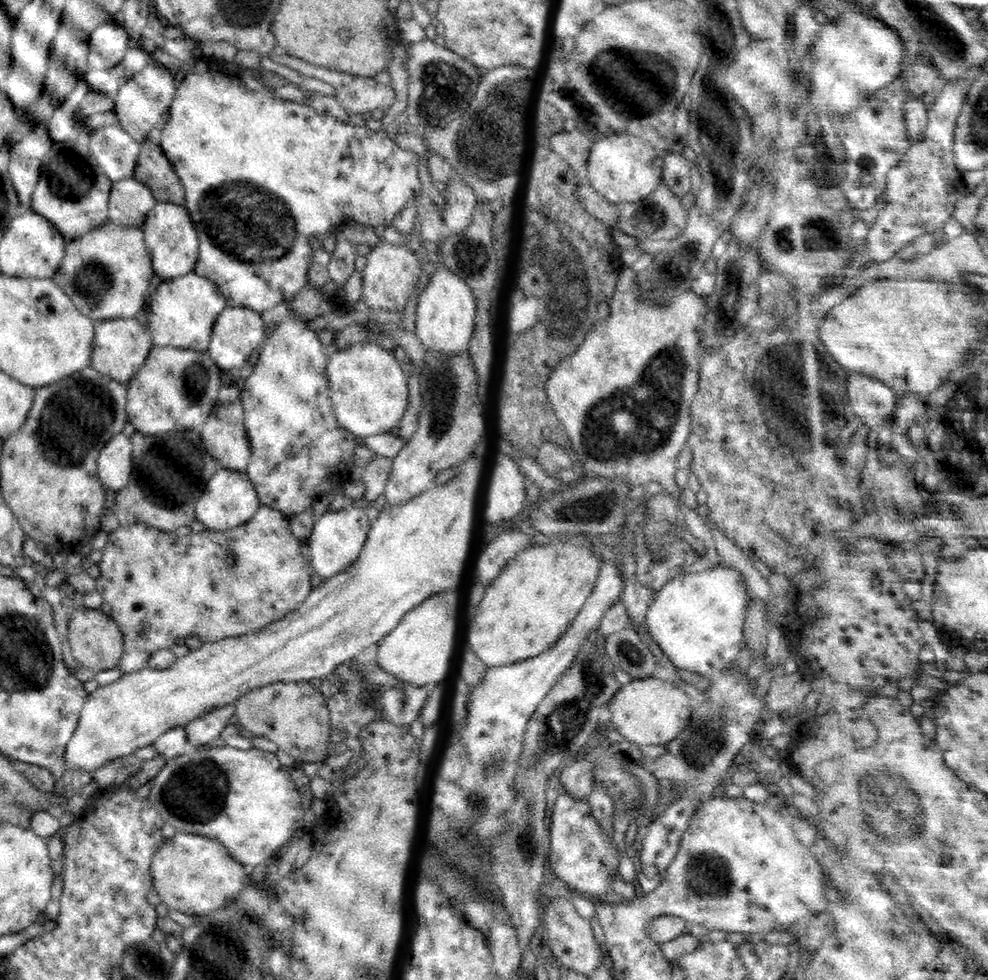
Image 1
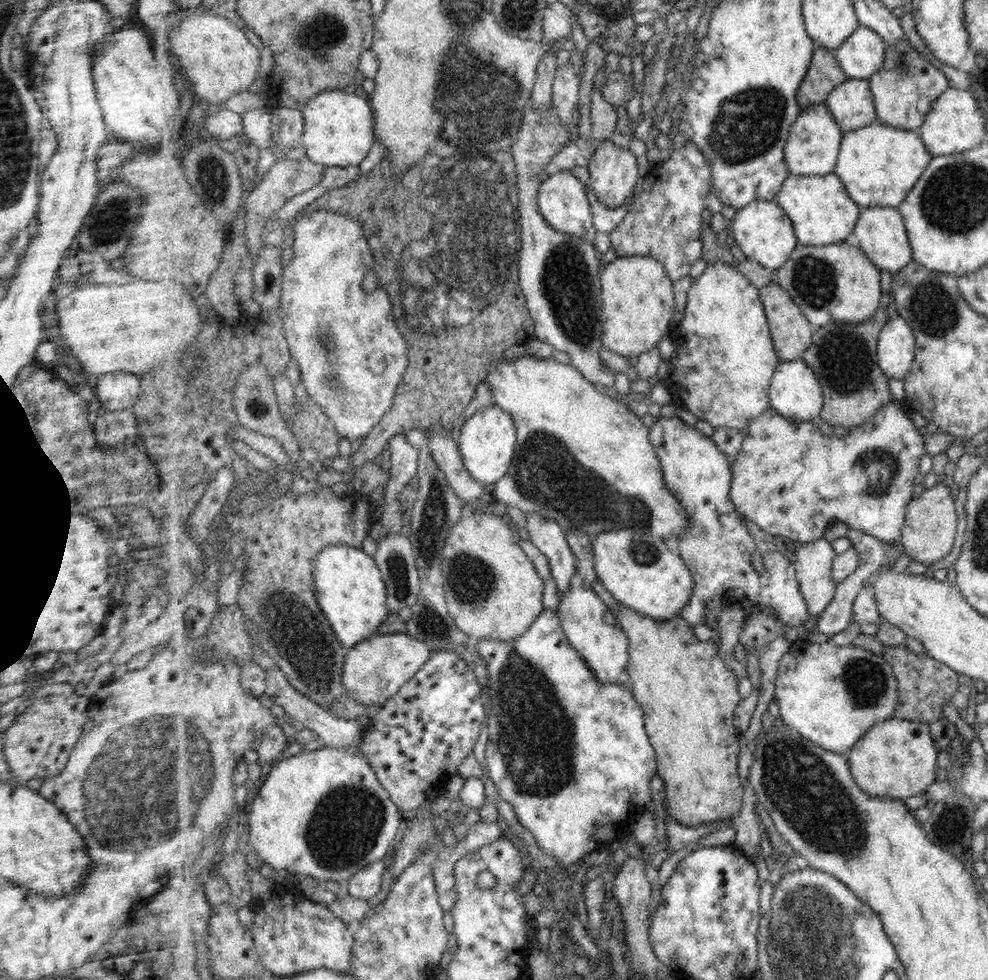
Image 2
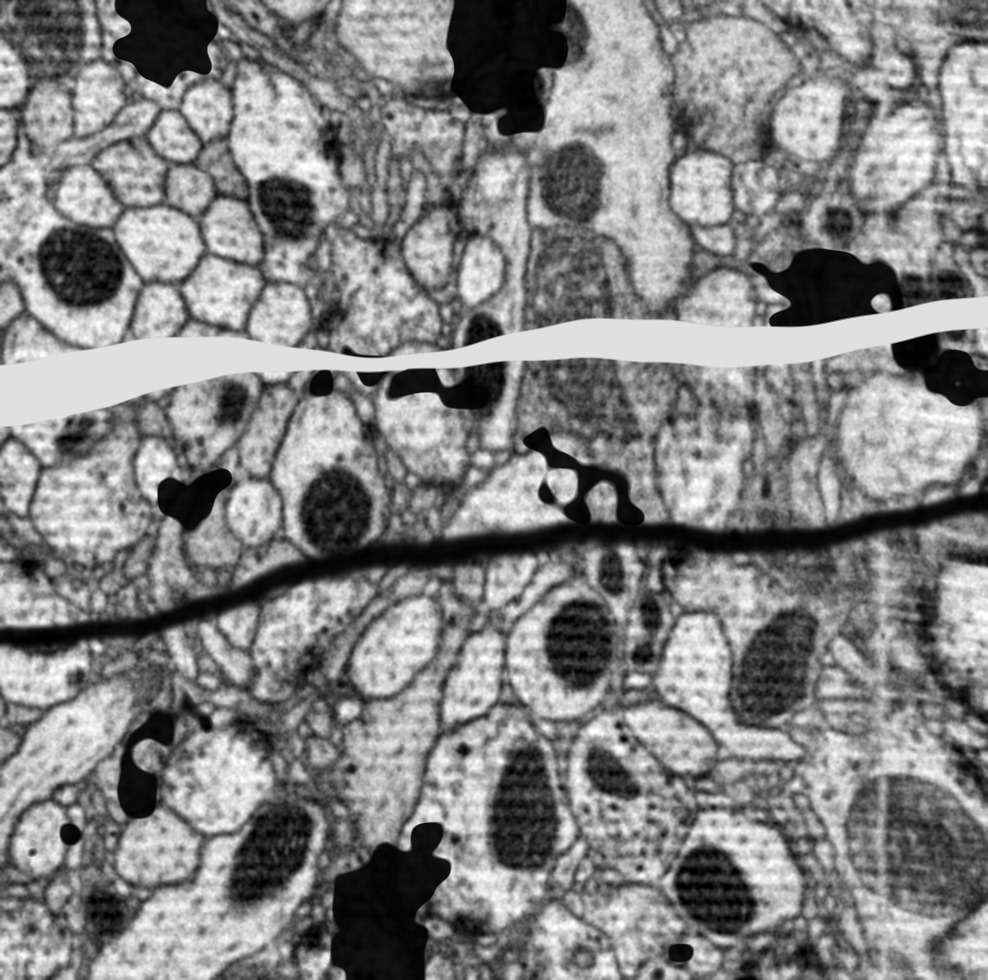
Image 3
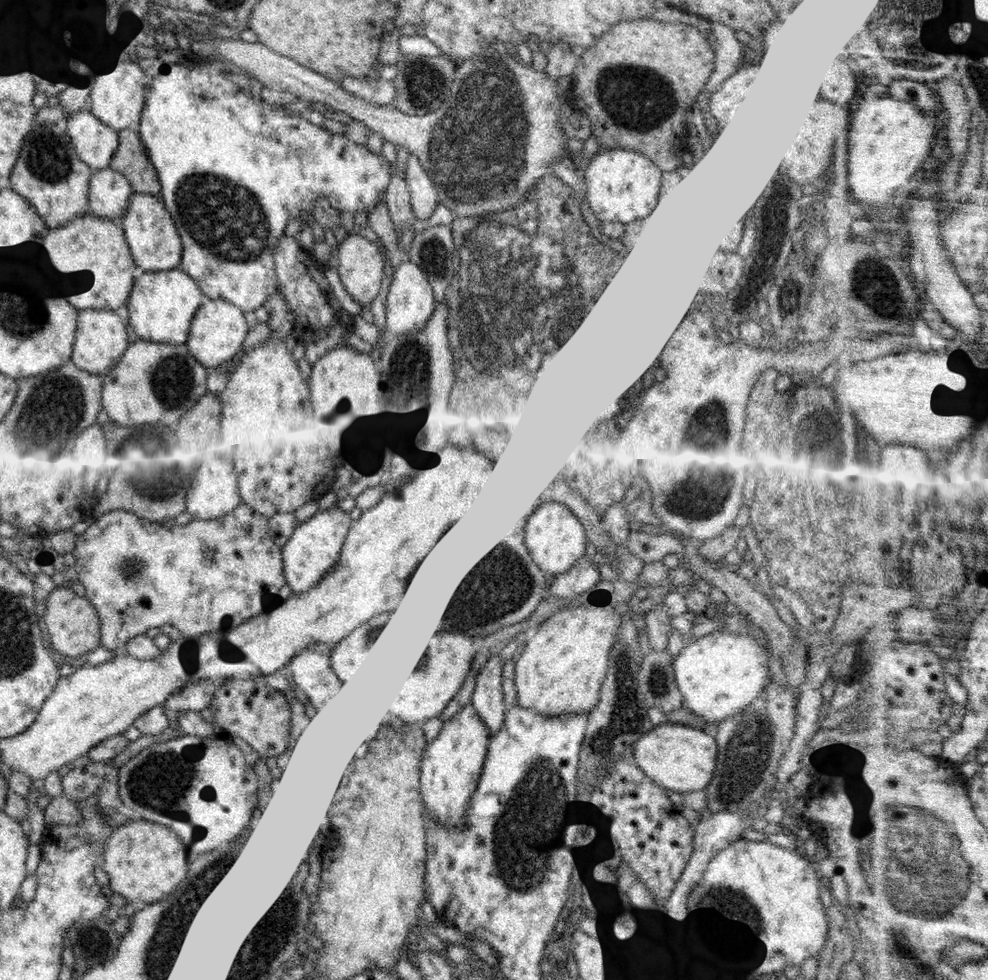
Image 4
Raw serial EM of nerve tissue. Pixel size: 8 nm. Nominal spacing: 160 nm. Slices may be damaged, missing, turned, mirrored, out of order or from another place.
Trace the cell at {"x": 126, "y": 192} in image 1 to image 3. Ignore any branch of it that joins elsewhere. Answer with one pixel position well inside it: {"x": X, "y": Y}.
{"x": 189, "y": 189}

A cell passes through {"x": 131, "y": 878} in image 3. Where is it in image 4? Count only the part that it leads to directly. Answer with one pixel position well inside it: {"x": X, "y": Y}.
{"x": 145, "y": 861}

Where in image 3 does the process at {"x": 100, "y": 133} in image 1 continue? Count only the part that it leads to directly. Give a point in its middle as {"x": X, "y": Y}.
{"x": 173, "y": 139}

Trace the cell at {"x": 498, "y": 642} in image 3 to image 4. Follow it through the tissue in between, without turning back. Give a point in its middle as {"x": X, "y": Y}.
{"x": 451, "y": 767}

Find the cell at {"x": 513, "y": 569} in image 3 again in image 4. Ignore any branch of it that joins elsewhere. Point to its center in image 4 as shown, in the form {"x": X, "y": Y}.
{"x": 488, "y": 701}

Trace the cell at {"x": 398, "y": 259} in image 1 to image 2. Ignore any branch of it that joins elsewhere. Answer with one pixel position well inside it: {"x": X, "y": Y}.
{"x": 613, "y": 171}

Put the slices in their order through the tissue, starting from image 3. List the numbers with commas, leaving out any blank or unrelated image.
3, 2, 4, 1

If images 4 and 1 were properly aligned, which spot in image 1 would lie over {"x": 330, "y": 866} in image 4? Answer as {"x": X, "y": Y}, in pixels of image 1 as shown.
{"x": 322, "y": 841}

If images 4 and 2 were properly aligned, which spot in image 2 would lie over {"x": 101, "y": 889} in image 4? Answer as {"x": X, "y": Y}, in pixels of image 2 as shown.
{"x": 924, "y": 785}

